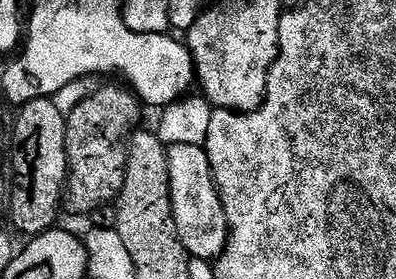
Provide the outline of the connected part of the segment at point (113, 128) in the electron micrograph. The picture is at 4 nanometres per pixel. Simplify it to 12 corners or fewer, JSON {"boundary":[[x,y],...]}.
{"boundary":[[91,90],[66,116],[65,210],[90,215],[124,189],[143,104]]}

